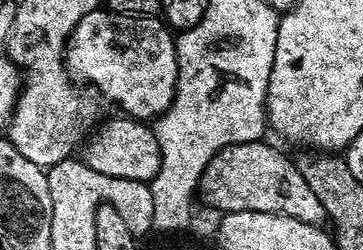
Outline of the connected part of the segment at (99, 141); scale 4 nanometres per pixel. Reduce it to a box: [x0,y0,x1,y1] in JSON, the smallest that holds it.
[80,116,161,183]

